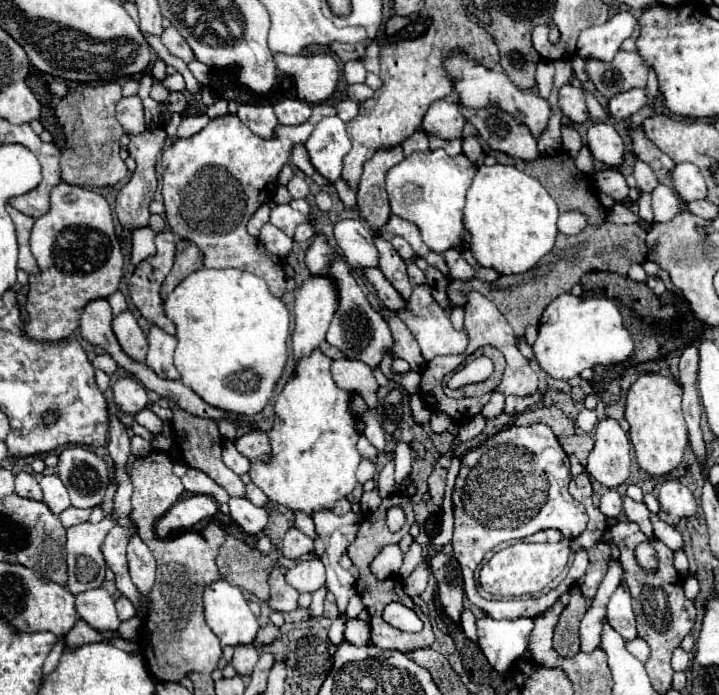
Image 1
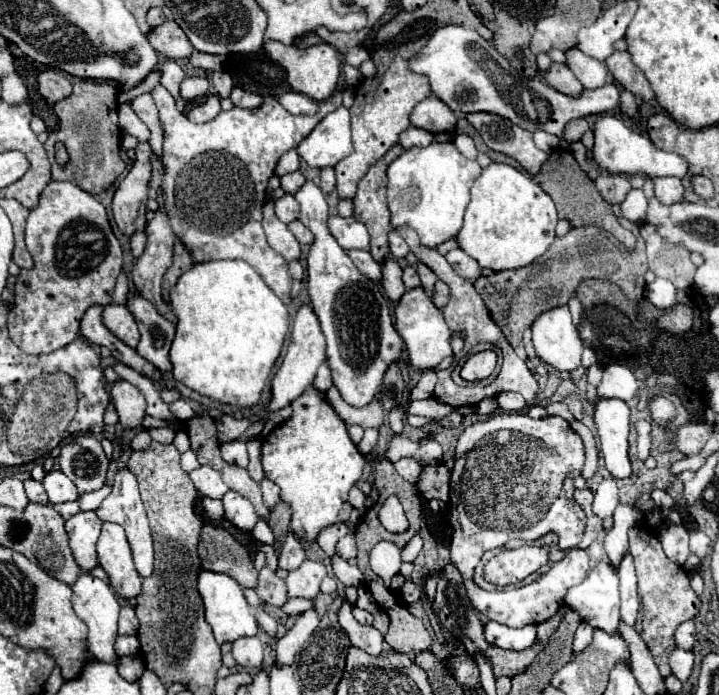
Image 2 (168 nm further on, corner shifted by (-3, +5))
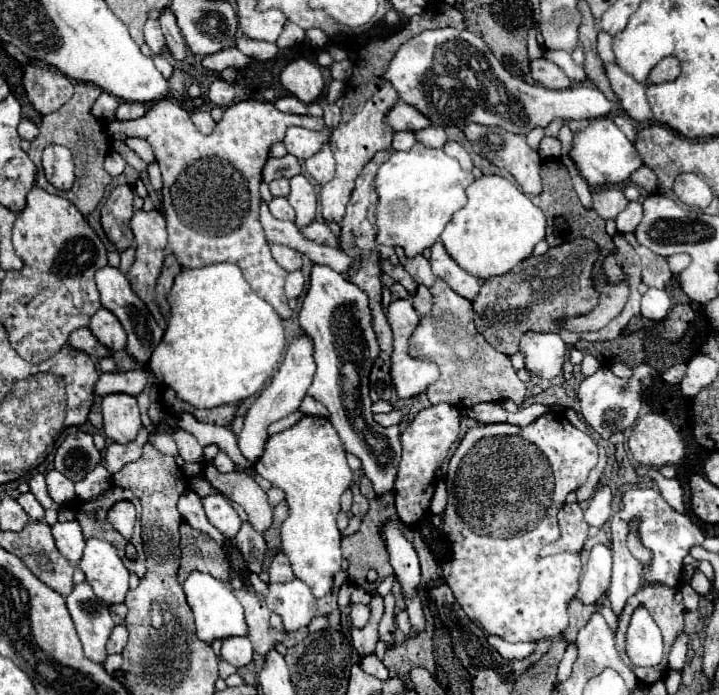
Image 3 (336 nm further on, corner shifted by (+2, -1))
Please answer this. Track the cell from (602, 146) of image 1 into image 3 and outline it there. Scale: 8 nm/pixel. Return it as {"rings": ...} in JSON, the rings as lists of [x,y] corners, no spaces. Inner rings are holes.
{"rings":[[[595,118],[583,130],[573,132],[573,144],[569,150],[569,158],[573,160],[579,174],[585,178],[589,186],[605,186],[605,184],[621,184],[629,180],[631,172],[635,172],[643,160],[635,150],[633,142],[615,126],[611,118]]]}

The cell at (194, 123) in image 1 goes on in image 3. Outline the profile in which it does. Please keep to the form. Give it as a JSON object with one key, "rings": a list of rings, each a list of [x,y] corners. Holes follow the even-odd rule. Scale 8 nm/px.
{"rings":[[[195,112],[195,114],[191,116],[191,120],[193,120],[193,124],[199,128],[201,134],[211,134],[211,132],[213,132],[215,120],[211,118],[209,112]]]}

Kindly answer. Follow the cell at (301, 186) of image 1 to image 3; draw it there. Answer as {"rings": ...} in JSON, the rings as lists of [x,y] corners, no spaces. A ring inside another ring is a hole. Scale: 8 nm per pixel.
{"rings":[[[277,178],[269,184],[269,190],[273,196],[287,196],[289,194],[289,180],[287,178]]]}

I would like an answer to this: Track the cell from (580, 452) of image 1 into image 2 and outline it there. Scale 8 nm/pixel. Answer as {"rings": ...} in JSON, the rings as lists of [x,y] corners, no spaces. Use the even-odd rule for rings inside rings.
{"rings":[[[578,420],[572,422],[572,428],[584,440],[584,446],[586,446],[586,462],[584,462],[584,468],[582,468],[582,476],[586,480],[590,480],[594,476],[594,472],[596,472],[596,466],[598,466],[598,446],[596,446],[596,440],[590,434],[590,430],[584,430],[586,426],[580,424]]]}

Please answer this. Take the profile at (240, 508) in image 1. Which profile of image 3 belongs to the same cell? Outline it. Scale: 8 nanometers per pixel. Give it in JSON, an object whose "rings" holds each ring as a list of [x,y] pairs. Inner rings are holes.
{"rings":[[[209,494],[201,498],[203,510],[207,514],[207,520],[225,536],[225,538],[235,538],[241,526],[241,518],[237,512],[225,502],[223,496],[219,494]]]}

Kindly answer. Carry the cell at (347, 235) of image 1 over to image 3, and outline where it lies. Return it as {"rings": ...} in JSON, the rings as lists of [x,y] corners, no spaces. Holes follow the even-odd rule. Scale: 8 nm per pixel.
{"rings":[[[315,220],[315,222],[307,224],[307,226],[301,226],[299,232],[301,232],[303,236],[307,236],[309,240],[313,240],[313,242],[319,242],[319,244],[327,244],[327,246],[339,248],[339,238],[331,234],[331,230],[327,228],[325,222],[317,222],[317,220]]]}

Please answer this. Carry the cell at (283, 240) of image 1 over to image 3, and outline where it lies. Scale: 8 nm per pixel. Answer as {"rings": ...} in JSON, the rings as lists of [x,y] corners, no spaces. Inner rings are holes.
{"rings":[[[273,244],[271,246],[271,252],[273,252],[273,258],[275,262],[285,268],[287,272],[293,272],[293,270],[299,270],[301,268],[301,254],[289,246],[279,246],[279,244]]]}

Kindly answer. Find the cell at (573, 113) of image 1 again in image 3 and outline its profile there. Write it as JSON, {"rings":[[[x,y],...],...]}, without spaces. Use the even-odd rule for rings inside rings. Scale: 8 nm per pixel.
{"rings":[[[539,58],[539,60],[531,60],[531,76],[537,84],[545,86],[545,88],[553,88],[553,90],[563,90],[571,86],[571,80],[565,76],[565,72],[549,62],[547,58]]]}

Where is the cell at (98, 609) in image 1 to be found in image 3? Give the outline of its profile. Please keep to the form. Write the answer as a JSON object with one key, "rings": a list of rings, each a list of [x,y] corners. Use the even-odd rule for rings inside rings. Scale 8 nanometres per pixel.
{"rings":[[[81,582],[67,596],[67,610],[75,622],[85,656],[101,664],[107,658],[105,644],[115,626],[109,606],[93,594],[87,582]]]}

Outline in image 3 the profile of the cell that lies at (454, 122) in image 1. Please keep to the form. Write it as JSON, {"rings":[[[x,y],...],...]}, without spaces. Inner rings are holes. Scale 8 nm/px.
{"rings":[[[399,100],[385,114],[385,124],[389,124],[393,130],[409,130],[409,132],[415,132],[415,130],[427,128],[431,122],[421,112],[417,112],[413,106],[409,106],[409,104],[405,104],[405,102]]]}

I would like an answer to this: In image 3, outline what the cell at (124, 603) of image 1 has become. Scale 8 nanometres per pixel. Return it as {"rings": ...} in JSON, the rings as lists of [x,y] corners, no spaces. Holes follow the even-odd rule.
{"rings":[[[115,626],[111,632],[111,638],[107,642],[107,654],[121,652],[127,644],[127,628],[125,626]]]}

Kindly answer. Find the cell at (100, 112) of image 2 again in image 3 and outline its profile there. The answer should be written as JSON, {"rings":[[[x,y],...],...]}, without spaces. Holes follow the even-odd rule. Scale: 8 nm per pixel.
{"rings":[[[79,82],[75,86],[75,94],[69,102],[65,102],[57,112],[51,112],[51,114],[45,114],[43,120],[41,120],[41,126],[39,126],[39,136],[31,142],[31,148],[27,150],[29,158],[33,160],[33,164],[37,166],[37,176],[35,176],[35,186],[37,188],[45,188],[47,192],[53,192],[57,196],[65,196],[69,198],[75,208],[83,214],[83,216],[89,216],[95,206],[101,202],[103,194],[105,194],[105,188],[107,184],[111,182],[111,174],[103,168],[103,160],[107,156],[107,152],[111,150],[111,138],[107,136],[107,130],[105,130],[105,124],[101,124],[95,116],[91,116],[91,106],[93,102],[97,100],[97,96],[101,94],[101,88],[99,86],[93,86],[93,84],[85,84],[85,82]],[[49,144],[59,144],[59,146],[65,146],[69,150],[73,150],[73,160],[75,160],[75,184],[71,190],[67,192],[59,192],[55,186],[51,186],[43,174],[43,168],[41,168],[41,152],[45,146]]]}

